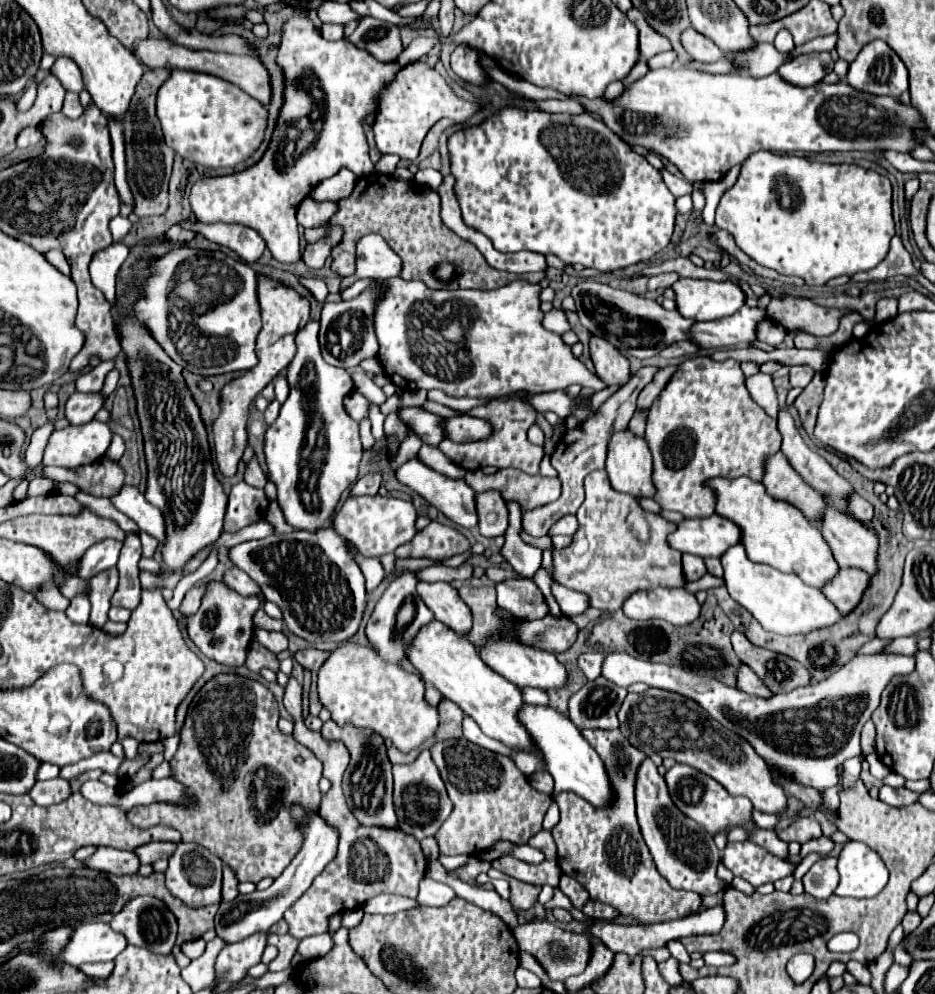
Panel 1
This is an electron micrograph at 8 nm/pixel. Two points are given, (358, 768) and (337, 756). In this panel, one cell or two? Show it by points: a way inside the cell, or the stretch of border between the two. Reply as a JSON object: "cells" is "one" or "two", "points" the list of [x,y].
{"cells":"two","points":[[321,731],[325,739],[328,739],[330,742],[344,743],[348,749],[350,761],[343,775],[342,788],[346,802],[350,807]]}

